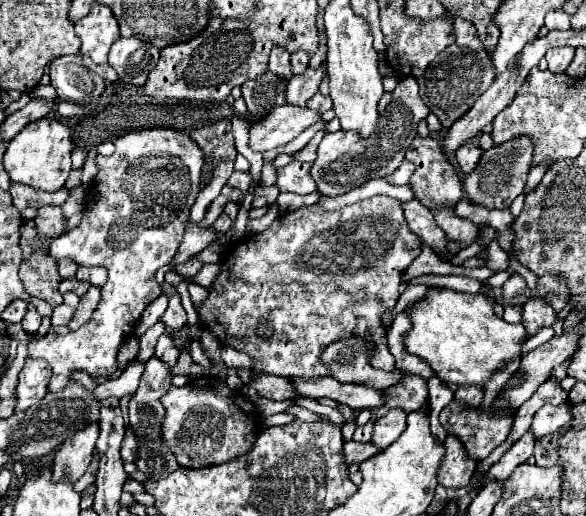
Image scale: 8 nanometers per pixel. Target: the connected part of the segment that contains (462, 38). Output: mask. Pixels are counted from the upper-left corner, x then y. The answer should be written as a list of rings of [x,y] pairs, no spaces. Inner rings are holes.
[[[455,19],[455,37],[461,47],[471,47],[473,51],[483,49],[483,43],[479,41],[475,27],[465,19]]]

